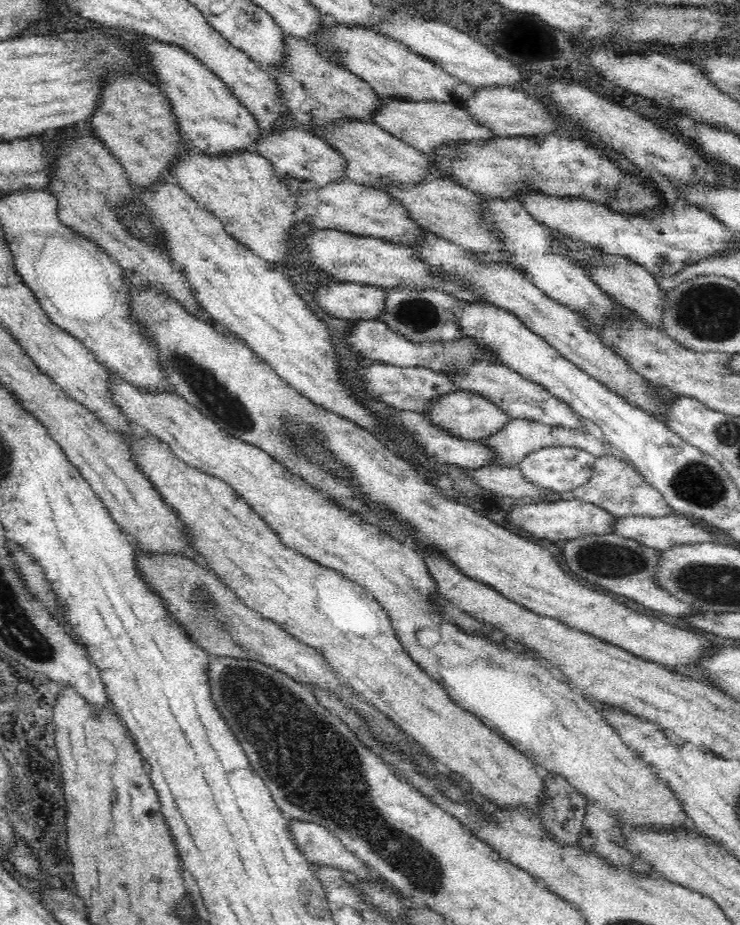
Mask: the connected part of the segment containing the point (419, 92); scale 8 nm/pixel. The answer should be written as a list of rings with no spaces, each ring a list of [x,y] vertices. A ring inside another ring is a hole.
[[[330,17],[327,24],[335,26],[334,34],[329,40],[333,40],[334,46],[338,48],[337,52],[341,52],[348,71],[368,82],[382,99],[391,97],[412,103],[434,101],[461,106],[477,95],[478,88],[454,77],[454,74],[446,73],[442,66],[436,65],[420,52],[408,49],[403,43],[380,35],[372,29],[336,23]]]

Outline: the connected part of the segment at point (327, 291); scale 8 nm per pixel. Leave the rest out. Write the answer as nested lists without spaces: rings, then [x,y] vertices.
[[[335,280],[317,288],[314,297],[328,315],[352,322],[380,319],[387,311],[385,290],[371,285]]]

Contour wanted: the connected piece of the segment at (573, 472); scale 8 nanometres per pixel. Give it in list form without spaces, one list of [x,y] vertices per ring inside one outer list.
[[[551,445],[525,456],[518,465],[526,481],[534,482],[534,485],[556,493],[564,493],[588,483],[594,472],[596,457],[598,456],[594,456],[586,448],[576,448],[573,445]]]

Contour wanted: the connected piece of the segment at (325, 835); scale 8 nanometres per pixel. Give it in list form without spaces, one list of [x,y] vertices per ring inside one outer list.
[[[292,820],[292,833],[296,840],[298,848],[301,849],[302,854],[314,865],[322,867],[334,867],[343,872],[353,872],[356,876],[374,877],[370,876],[368,866],[362,860],[350,852],[348,848],[342,844],[342,841],[334,836],[327,828],[316,823],[304,823],[302,821]]]

